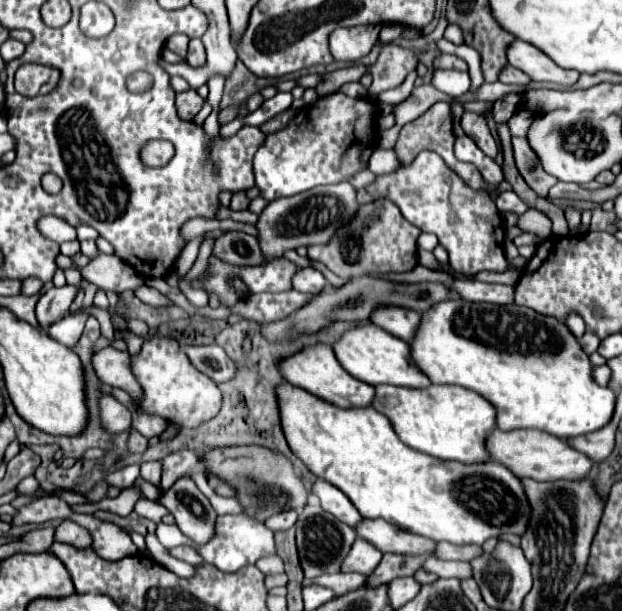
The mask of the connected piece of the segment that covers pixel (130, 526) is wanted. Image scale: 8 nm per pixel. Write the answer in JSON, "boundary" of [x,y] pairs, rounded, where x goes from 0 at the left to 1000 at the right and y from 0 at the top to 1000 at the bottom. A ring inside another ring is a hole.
{"boundary":[[[172,840],[172,843],[178,843],[178,856],[185,856],[185,859],[191,859],[198,869],[204,869],[204,872],[227,872],[227,876],[236,876],[236,872],[246,872],[249,869],[249,856],[246,853],[240,853],[240,849],[230,849],[230,846],[223,846],[220,840],[211,840],[211,843],[204,843],[204,846],[191,846],[191,843],[182,843],[182,840]]]}

